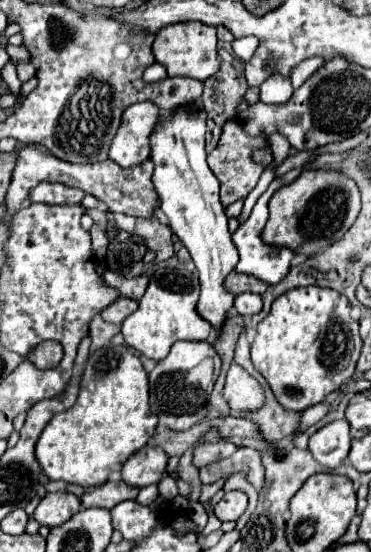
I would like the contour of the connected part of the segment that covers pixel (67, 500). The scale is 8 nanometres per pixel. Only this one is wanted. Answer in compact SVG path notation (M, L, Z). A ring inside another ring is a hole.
M58 491L58 493L48 493L40 505L34 511L34 519L40 525L46 527L56 527L66 523L74 513L80 511L80 499L72 493L66 491Z

